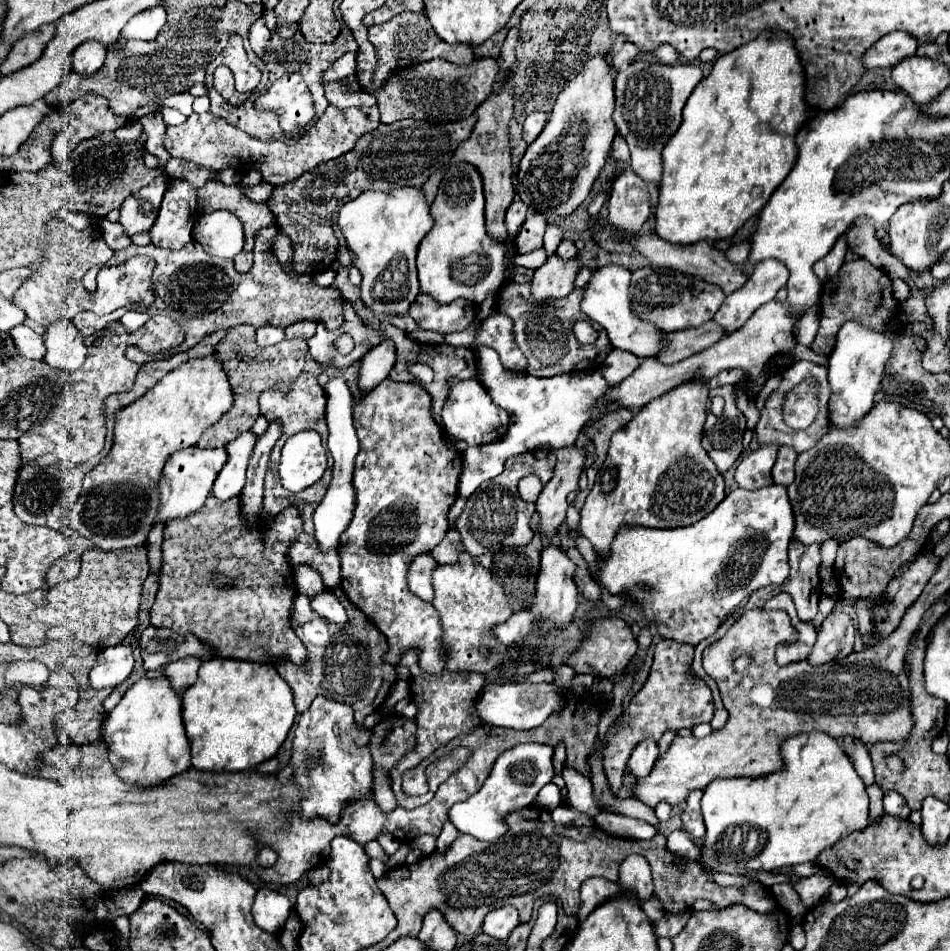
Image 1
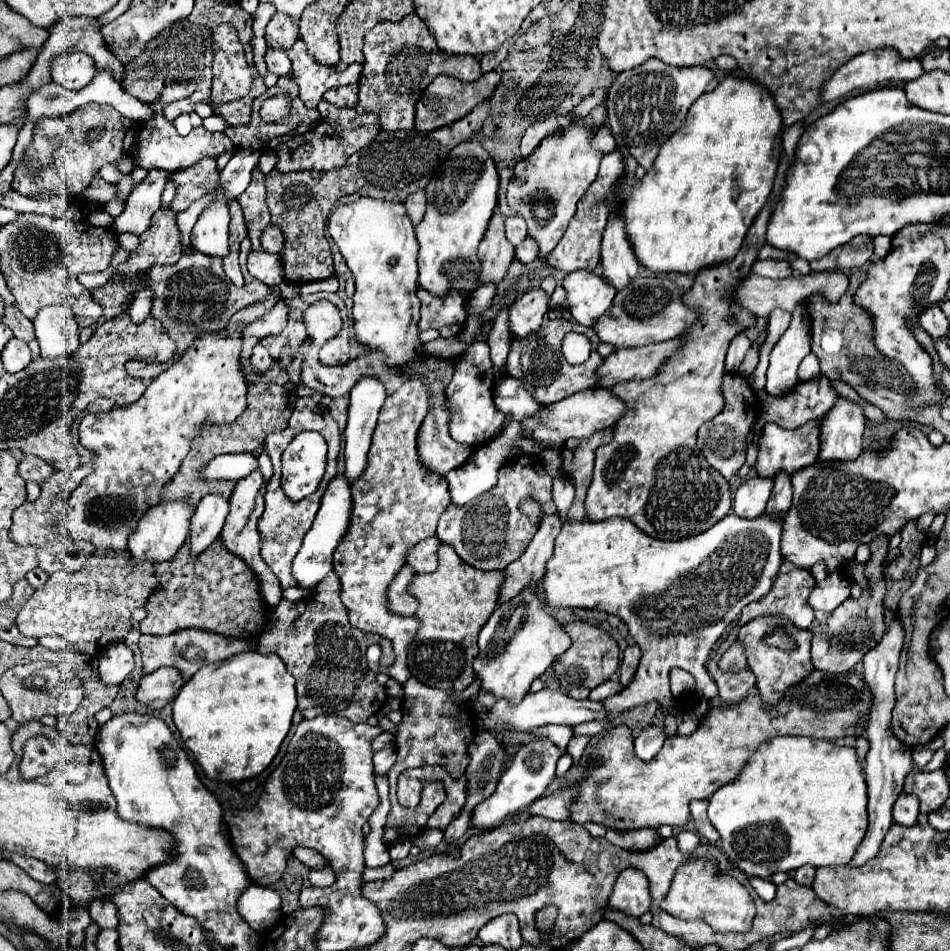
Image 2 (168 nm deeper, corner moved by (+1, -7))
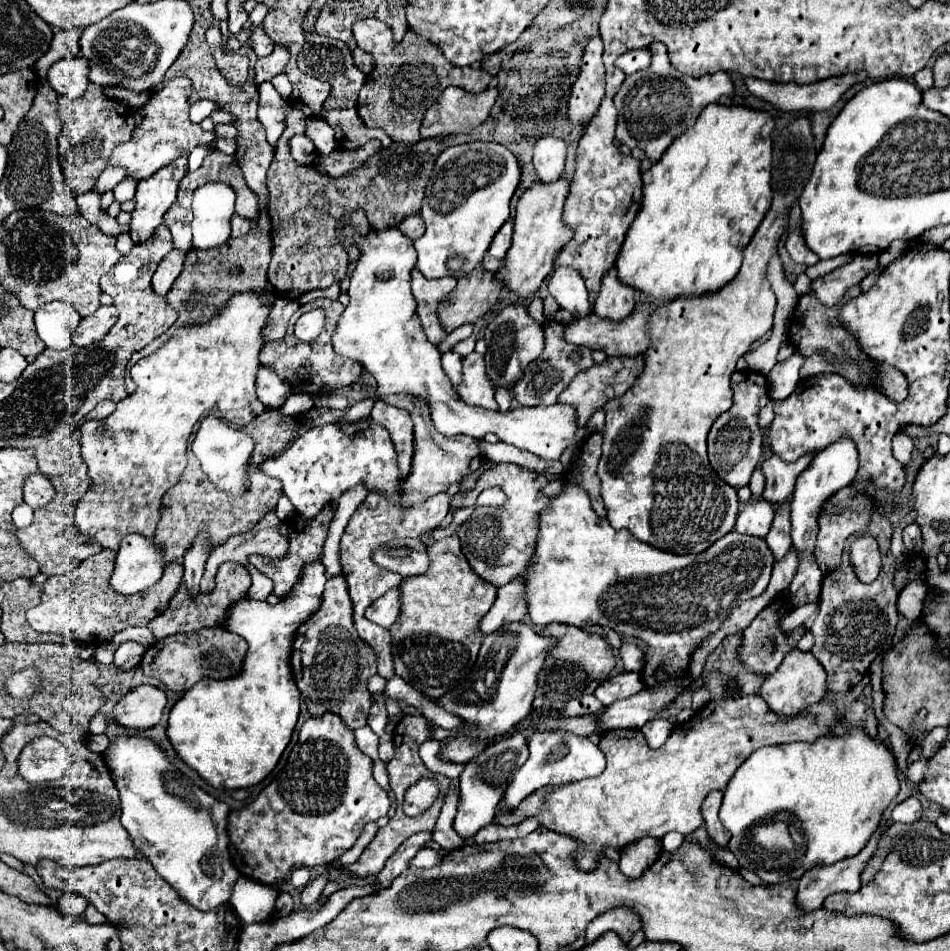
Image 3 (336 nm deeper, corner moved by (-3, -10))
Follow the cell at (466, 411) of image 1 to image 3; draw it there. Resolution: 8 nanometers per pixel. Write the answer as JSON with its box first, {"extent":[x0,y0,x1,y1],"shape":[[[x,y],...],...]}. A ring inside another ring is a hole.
{"extent":[458,352,498,410],"shape":[[[476,352],[468,354],[462,362],[462,382],[458,384],[458,394],[464,402],[474,406],[484,406],[488,410],[496,410],[498,404],[494,400],[494,388],[486,378],[484,358]]]}

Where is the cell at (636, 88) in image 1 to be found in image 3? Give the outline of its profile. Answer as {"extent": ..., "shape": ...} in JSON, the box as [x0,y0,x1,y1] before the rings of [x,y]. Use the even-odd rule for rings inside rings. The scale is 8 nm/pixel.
{"extent":[614,42,734,162],"shape":[[[662,42],[650,44],[650,50],[652,50],[650,68],[628,76],[618,94],[614,96],[614,104],[618,108],[616,140],[628,146],[638,146],[646,154],[646,158],[658,162],[660,156],[666,152],[666,148],[674,142],[674,138],[678,138],[684,130],[688,130],[696,122],[704,106],[718,102],[722,96],[734,94],[734,84],[728,72],[704,74],[700,78],[678,72],[670,64],[668,50]]]}

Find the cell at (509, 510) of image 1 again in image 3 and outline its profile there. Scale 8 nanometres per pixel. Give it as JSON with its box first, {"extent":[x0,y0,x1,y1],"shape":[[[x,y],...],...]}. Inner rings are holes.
{"extent":[452,464,550,586],"shape":[[[494,464],[488,472],[484,472],[476,484],[476,488],[464,496],[454,496],[452,498],[452,508],[462,508],[462,506],[472,506],[474,512],[470,516],[470,520],[466,520],[460,530],[458,530],[458,538],[462,542],[462,552],[468,558],[472,570],[486,582],[490,582],[492,586],[504,586],[510,580],[514,580],[524,568],[526,562],[530,558],[530,554],[534,552],[534,542],[538,536],[538,510],[542,510],[542,506],[546,506],[546,502],[550,502],[550,498],[546,498],[542,494],[542,488],[548,484],[548,480],[540,474],[534,474],[518,464]],[[492,486],[500,486],[506,496],[508,502],[504,508],[480,508],[476,506],[476,498],[482,492],[482,488],[492,488]]]}

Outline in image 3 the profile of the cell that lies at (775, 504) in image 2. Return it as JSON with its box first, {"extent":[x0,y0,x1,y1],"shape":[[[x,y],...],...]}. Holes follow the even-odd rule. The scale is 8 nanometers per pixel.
{"extent":[766,502,792,562],"shape":[[[784,502],[776,508],[776,516],[770,528],[770,534],[766,536],[766,544],[774,554],[774,562],[780,562],[786,552],[792,548],[790,540],[790,504]]]}

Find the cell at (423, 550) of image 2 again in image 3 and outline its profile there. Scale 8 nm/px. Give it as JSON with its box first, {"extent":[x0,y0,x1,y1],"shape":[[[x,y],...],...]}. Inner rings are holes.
{"extent":[372,538,430,578],"shape":[[[414,538],[386,542],[372,554],[372,560],[380,568],[392,570],[392,572],[400,574],[402,578],[422,574],[422,572],[426,572],[426,566],[430,566],[426,546]]]}

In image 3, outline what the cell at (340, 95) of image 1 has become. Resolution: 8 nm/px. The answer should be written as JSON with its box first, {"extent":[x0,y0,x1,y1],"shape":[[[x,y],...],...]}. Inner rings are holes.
{"extent":[324,108,392,150],"shape":[[[356,108],[330,110],[330,112],[326,112],[324,120],[336,130],[336,138],[340,142],[340,148],[356,150],[370,140],[380,140],[384,148],[392,146],[392,140],[384,134],[384,130],[378,130],[378,128],[372,130],[372,128],[364,126]]]}

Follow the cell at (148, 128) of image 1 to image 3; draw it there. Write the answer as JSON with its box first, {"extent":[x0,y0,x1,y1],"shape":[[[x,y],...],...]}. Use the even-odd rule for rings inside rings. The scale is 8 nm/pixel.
{"extent":[132,156,188,244],"shape":[[[180,156],[170,166],[158,170],[150,178],[142,180],[136,188],[136,210],[132,212],[132,240],[142,244],[160,226],[164,212],[176,202],[176,190],[180,180],[188,172],[188,156]]]}

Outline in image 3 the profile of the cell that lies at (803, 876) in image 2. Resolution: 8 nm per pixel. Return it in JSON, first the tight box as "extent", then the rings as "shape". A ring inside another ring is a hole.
{"extent":[798,826,884,912],"shape":[[[884,826],[877,828],[866,846],[858,853],[858,856],[854,858],[846,858],[846,862],[838,862],[834,864],[834,868],[828,868],[828,866],[814,866],[812,870],[808,870],[802,880],[800,880],[800,886],[798,886],[798,910],[804,910],[804,912],[814,912],[818,908],[822,908],[824,900],[830,896],[830,894],[836,894],[836,892],[856,892],[860,888],[860,872],[862,868],[866,866],[866,862],[870,860],[872,854],[874,854],[878,840],[884,833]]]}

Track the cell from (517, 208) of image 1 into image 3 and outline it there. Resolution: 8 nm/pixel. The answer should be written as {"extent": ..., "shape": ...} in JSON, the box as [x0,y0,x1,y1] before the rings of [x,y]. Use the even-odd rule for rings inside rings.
{"extent":[488,220,512,258],"shape":[[[508,220],[502,226],[502,230],[498,230],[498,234],[494,236],[494,242],[490,244],[488,254],[492,254],[494,258],[504,258],[508,248],[510,248],[510,242],[512,242],[512,222]]]}

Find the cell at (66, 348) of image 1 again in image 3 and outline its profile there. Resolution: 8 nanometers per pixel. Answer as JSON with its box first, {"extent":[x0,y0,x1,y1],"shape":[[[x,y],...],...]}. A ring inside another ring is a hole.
{"extent":[34,300,80,348],"shape":[[[64,300],[46,302],[34,312],[36,332],[48,348],[68,348],[72,344],[72,334],[78,328],[78,322],[80,314]]]}

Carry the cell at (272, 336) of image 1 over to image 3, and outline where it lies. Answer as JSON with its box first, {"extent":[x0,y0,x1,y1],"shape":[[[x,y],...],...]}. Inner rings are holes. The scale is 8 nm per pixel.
{"extent":[256,366,290,408],"shape":[[[260,366],[258,378],[256,378],[256,388],[258,388],[258,398],[266,408],[280,408],[284,400],[290,396],[290,386],[286,386],[274,370]]]}

